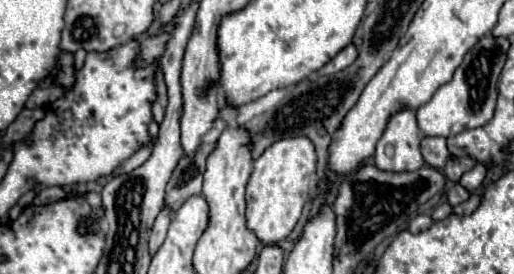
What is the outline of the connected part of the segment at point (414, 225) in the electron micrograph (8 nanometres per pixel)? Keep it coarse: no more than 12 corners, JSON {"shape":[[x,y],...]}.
{"shape":[[417,215],[409,223],[411,233],[425,231],[433,219],[429,215]]}

